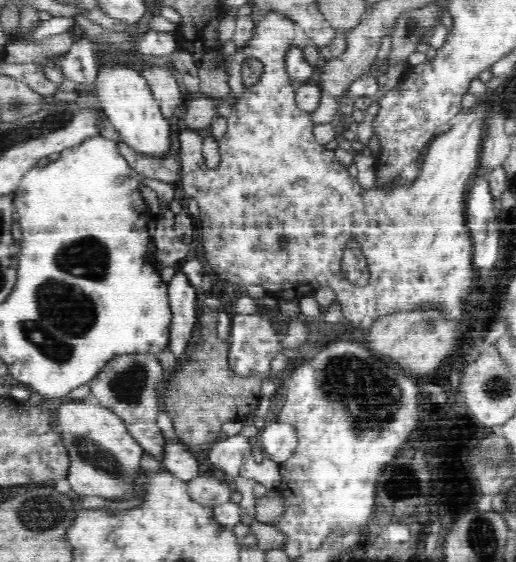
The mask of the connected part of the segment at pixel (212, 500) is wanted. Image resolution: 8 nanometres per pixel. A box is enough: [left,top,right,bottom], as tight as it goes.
[187,469,234,508]

